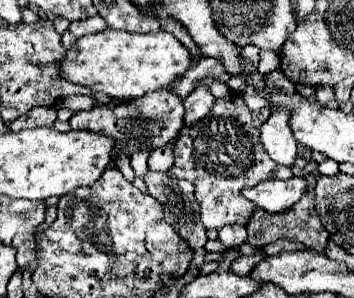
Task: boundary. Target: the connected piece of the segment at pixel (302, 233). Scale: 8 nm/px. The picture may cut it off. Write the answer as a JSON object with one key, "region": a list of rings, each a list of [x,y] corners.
{"region":[[[311,188],[305,192],[305,196],[297,204],[293,204],[293,208],[289,208],[281,214],[269,214],[269,212],[257,208],[247,224],[247,232],[249,232],[249,236],[247,236],[245,244],[253,246],[253,248],[263,248],[265,244],[271,244],[275,240],[288,238],[303,242],[307,248],[311,248],[315,252],[323,252],[329,242],[329,232],[323,228],[317,212],[315,212],[315,194]]]}

